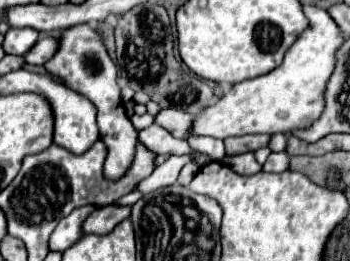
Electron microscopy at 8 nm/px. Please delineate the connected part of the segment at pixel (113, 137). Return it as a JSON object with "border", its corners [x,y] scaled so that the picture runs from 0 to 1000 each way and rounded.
{"border":[[[209,96],[209,111],[180,111],[180,126],[169,134],[163,203],[123,257],[146,287],[169,295],[197,341],[243,364],[277,410],[277,487],[294,548],[306,556],[306,609],[294,632],[300,678],[317,693],[351,678],[380,625],[391,502],[357,433],[357,402],[346,387],[346,333],[334,326],[334,257],[306,211],[289,134],[260,96]]]}

